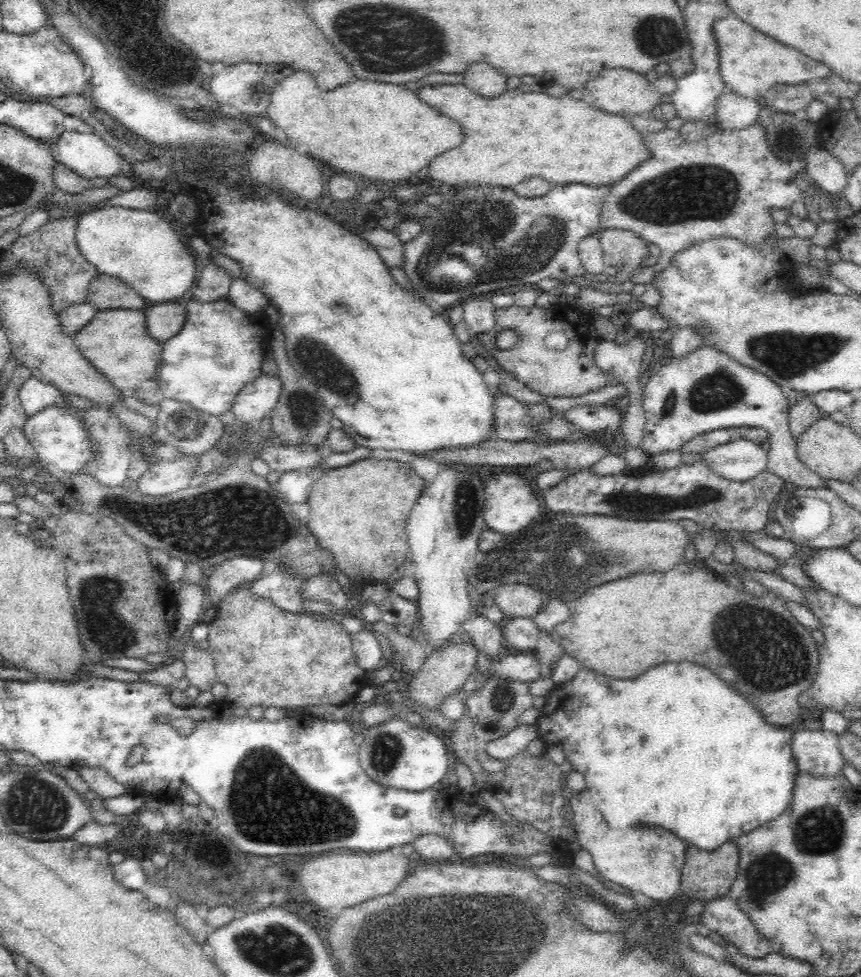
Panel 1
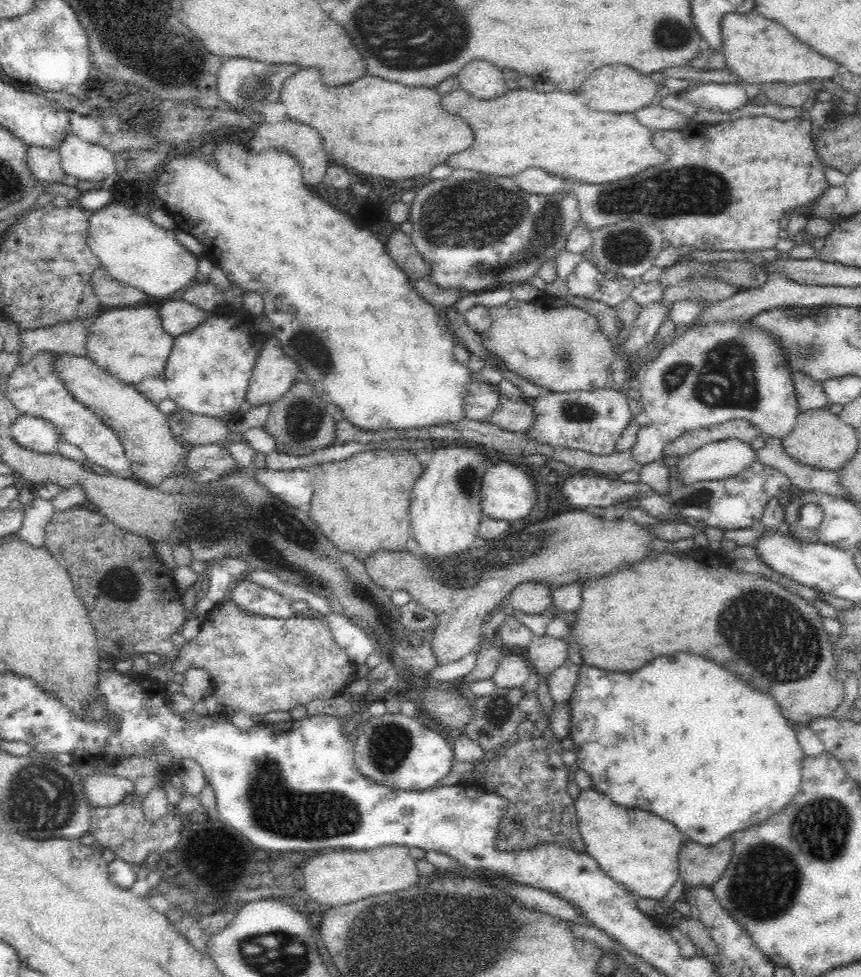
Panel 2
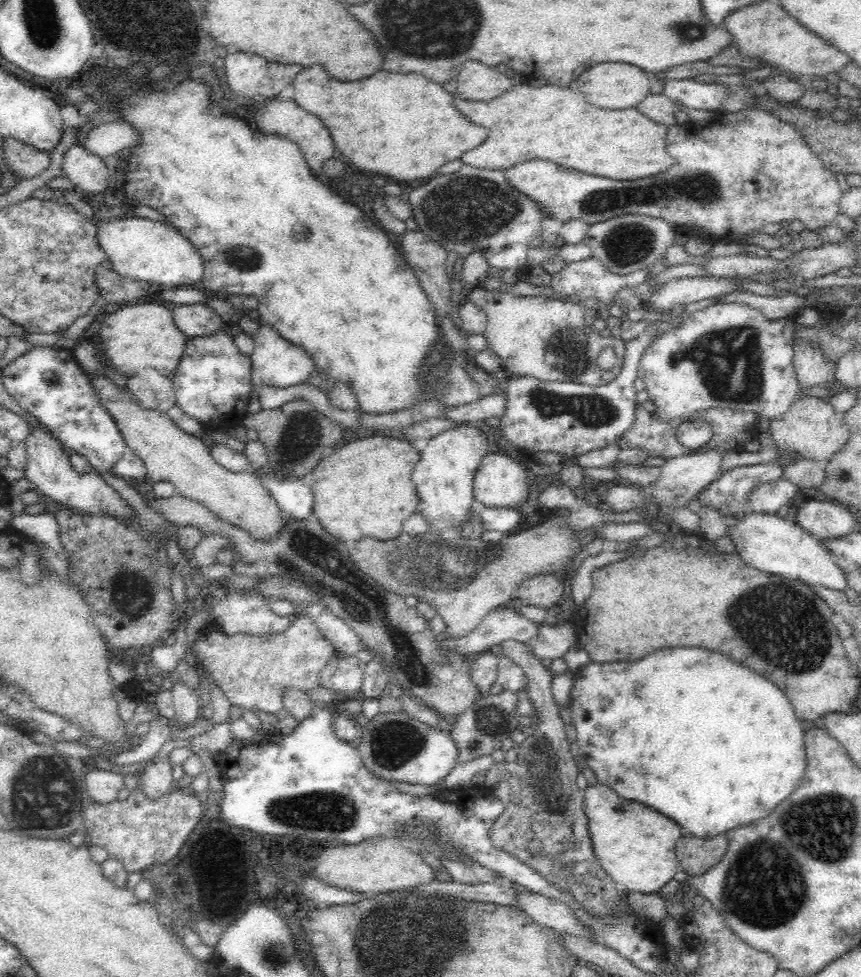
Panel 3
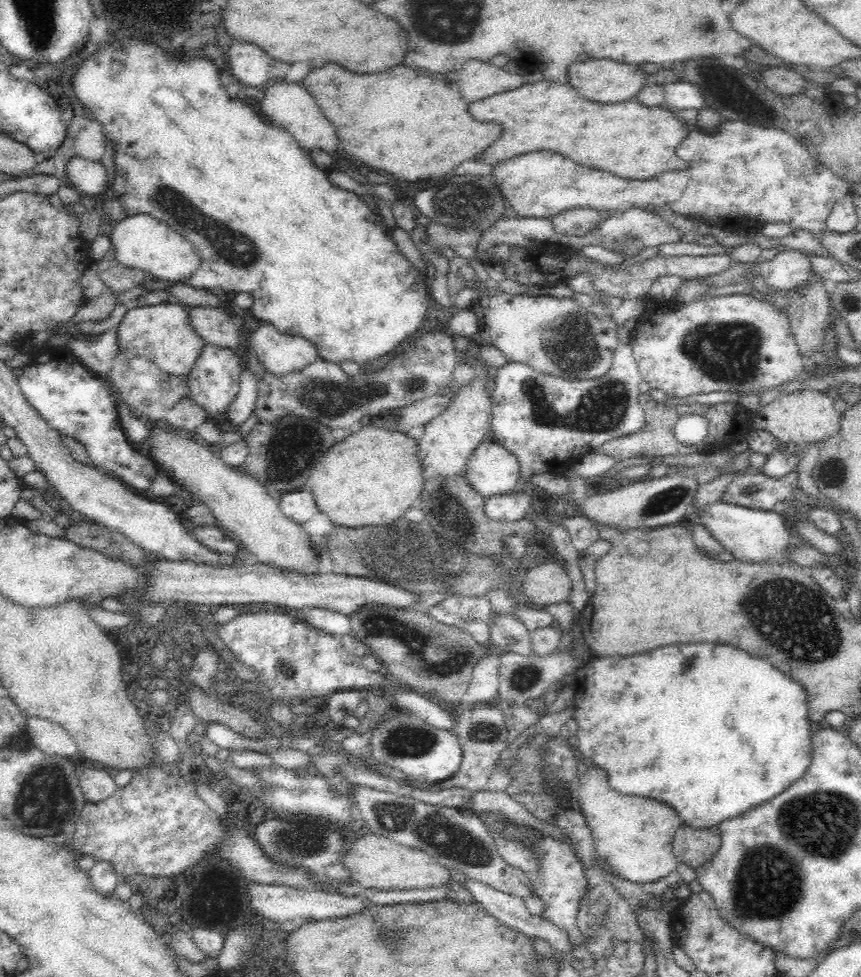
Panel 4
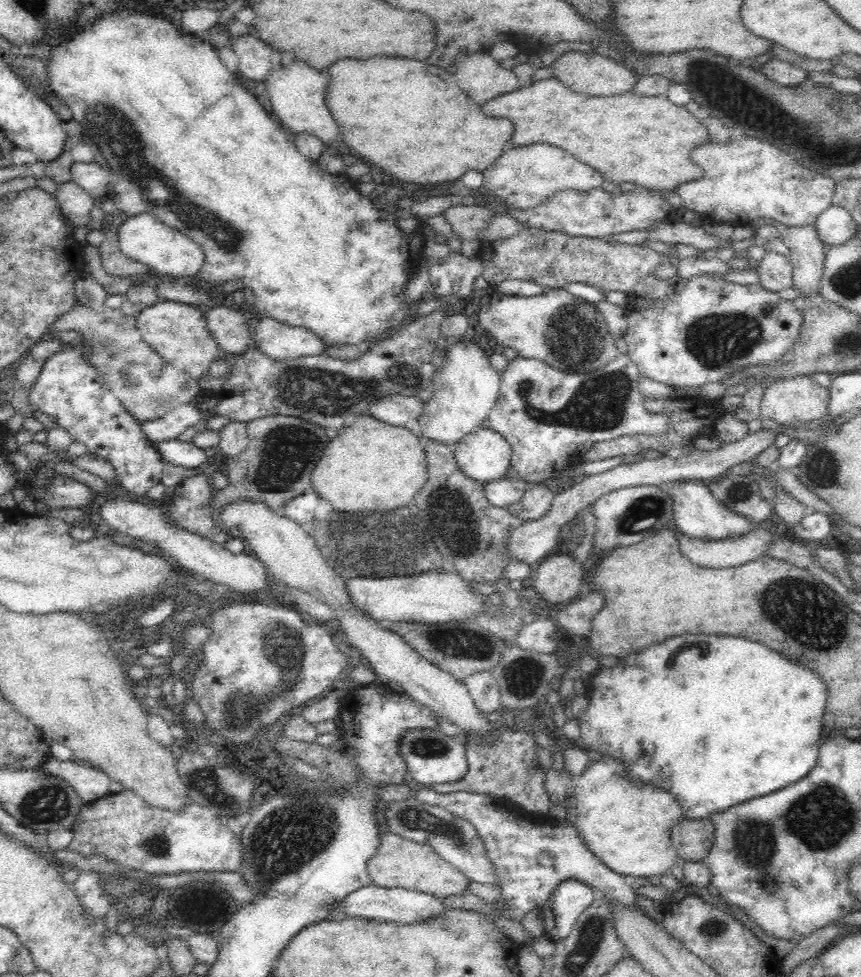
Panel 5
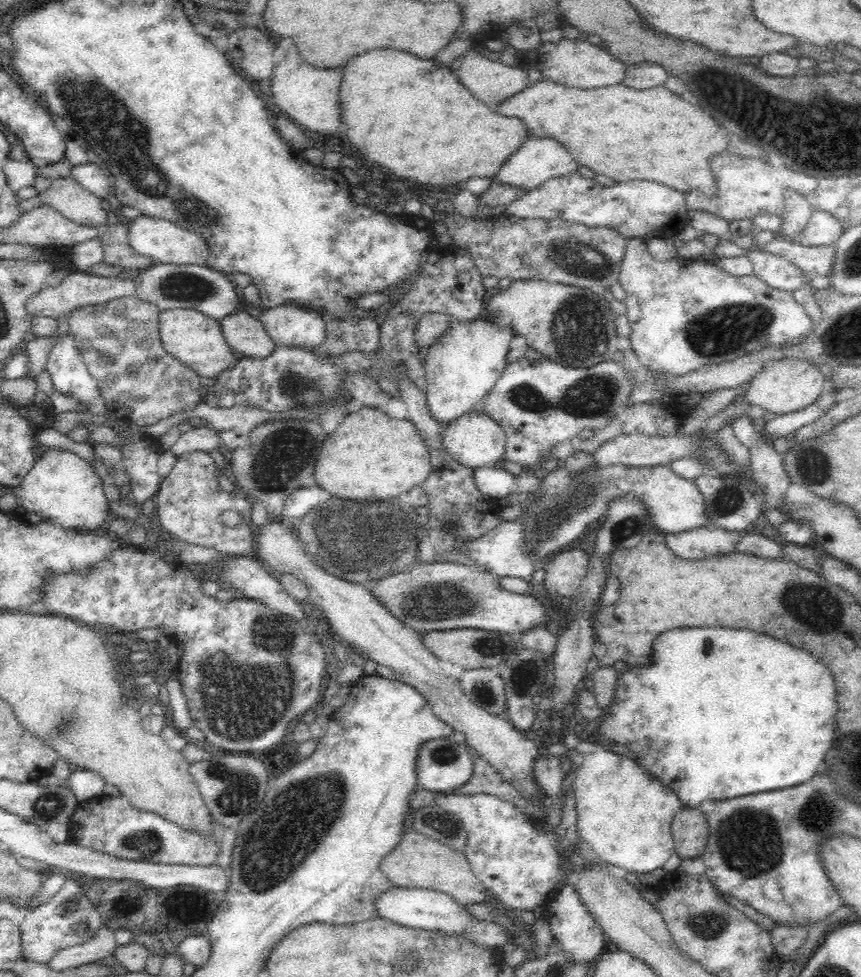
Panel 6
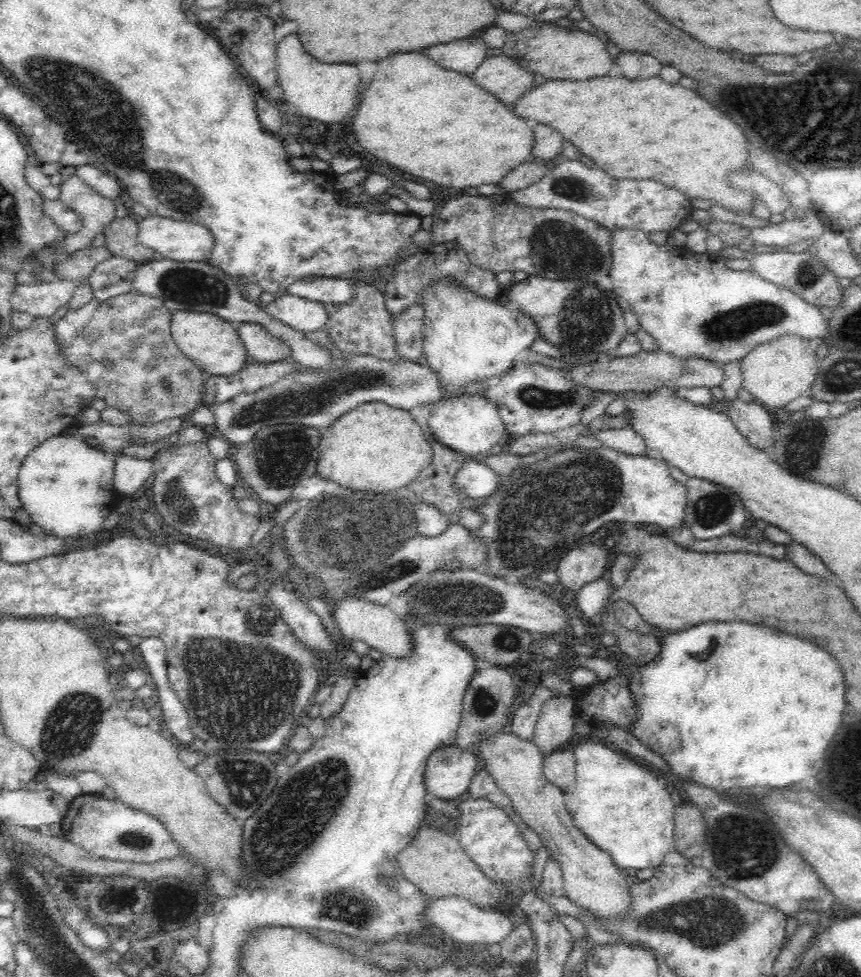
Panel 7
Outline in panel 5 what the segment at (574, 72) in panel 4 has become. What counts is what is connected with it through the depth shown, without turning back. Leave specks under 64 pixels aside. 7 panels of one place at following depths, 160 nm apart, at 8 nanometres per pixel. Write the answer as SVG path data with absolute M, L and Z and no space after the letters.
M566 52L552 64L554 76L574 92L588 96L614 96L623 92L633 92L638 75L623 63L616 63L600 54Z

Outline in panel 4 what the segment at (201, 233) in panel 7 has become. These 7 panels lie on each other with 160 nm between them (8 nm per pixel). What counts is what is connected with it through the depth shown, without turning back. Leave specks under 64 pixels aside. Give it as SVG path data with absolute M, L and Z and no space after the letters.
M139 214L120 217L112 224L116 226L112 228L108 237L120 265L130 269L142 269L154 280L186 284L199 269L200 255L194 244L167 224L162 224L157 218L148 214Z

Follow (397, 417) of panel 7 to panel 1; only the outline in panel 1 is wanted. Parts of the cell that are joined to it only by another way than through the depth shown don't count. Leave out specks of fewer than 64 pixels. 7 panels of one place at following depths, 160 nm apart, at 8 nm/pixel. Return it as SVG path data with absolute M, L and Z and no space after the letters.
M363 459L353 464L326 470L315 475L316 481L309 492L307 527L318 545L334 557L336 568L350 580L374 579L388 582L392 574L404 564L409 551L407 522L416 501L426 488L426 482L407 464L396 460Z

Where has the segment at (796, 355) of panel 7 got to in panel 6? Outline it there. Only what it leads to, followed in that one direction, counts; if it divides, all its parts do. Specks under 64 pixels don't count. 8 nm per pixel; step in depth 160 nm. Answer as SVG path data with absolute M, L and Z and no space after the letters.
M782 359L768 363L750 382L750 388L745 392L743 401L766 409L774 415L784 415L798 412L802 408L812 406L820 398L825 388L826 380L820 367L798 359Z

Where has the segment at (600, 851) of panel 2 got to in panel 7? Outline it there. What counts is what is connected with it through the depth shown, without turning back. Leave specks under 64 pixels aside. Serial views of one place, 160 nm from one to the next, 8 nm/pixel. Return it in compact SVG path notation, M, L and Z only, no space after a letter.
M578 741L573 753L575 782L573 789L565 794L565 805L576 827L586 835L588 841L592 841L596 847L608 852L620 870L659 867L664 857L675 846L673 834L676 804L657 773L649 767L638 766L634 760L628 760L626 756L597 741Z

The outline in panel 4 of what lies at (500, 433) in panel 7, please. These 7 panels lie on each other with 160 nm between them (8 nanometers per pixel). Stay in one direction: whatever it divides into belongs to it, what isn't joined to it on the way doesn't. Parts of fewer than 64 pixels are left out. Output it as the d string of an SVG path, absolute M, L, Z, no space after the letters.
M482 442L466 464L465 480L486 499L512 492L520 477L517 456L496 442Z

